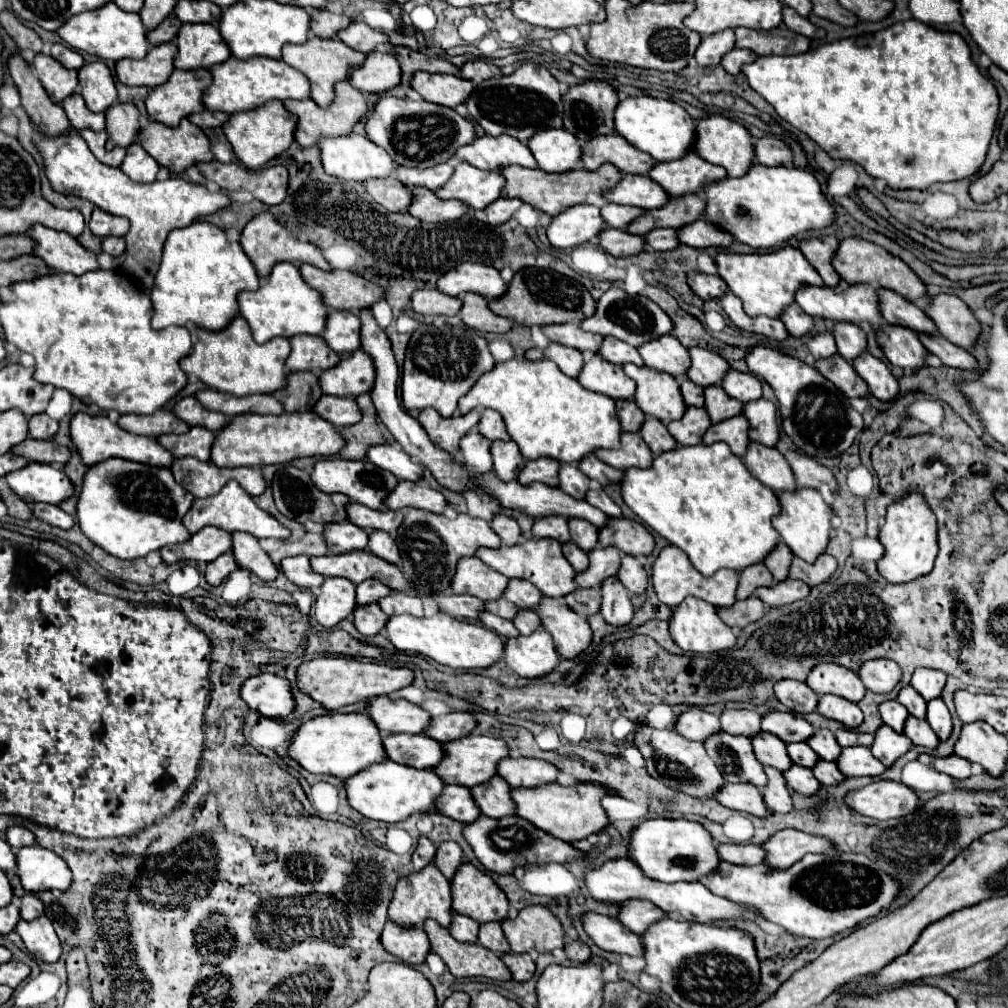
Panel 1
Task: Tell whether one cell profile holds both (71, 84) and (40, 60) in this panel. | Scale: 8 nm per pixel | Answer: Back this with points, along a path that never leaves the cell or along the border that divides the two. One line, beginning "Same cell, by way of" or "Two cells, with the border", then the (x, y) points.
Same cell, by way of (48, 81)

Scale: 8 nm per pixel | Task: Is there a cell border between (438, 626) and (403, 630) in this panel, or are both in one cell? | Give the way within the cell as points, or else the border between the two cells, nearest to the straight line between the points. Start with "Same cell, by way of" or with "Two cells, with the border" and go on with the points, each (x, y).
Same cell, by way of (421, 629)

